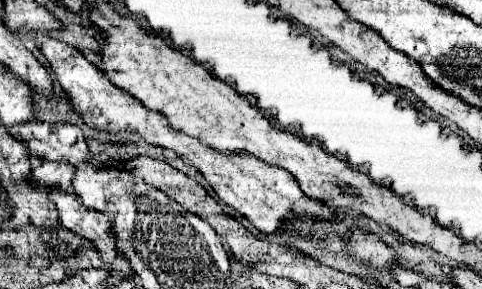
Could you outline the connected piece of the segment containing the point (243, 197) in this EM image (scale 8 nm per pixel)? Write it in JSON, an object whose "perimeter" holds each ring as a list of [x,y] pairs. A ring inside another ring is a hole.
{"perimeter":[[[170,128],[170,150],[180,154],[182,158],[188,158],[192,166],[206,176],[208,184],[214,188],[222,202],[238,210],[238,214],[250,218],[250,222],[254,222],[254,226],[266,234],[278,230],[280,222],[284,218],[292,218],[294,214],[310,214],[314,218],[324,220],[332,218],[332,210],[320,204],[318,200],[308,198],[296,186],[296,180],[290,172],[286,172],[284,168],[268,166],[266,162],[252,158],[252,154],[220,154],[218,150],[212,150],[210,146],[204,146],[200,140],[180,134],[174,128]]]}

